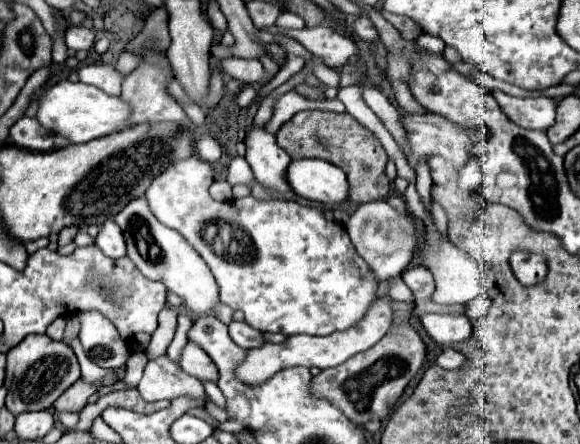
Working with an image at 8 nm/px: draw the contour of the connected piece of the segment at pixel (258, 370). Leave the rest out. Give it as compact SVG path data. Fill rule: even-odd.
M383 296L379 300L373 302L373 306L369 306L369 310L365 312L365 318L361 318L361 322L357 322L357 326L351 326L349 330L341 330L337 334L329 334L329 336L289 336L285 342L281 344L273 344L273 342L265 342L265 346L247 350L245 360L235 368L235 374L241 382L245 382L247 386L261 386L261 382L267 382L273 374L277 374L283 368L291 368L291 366L305 366L305 368L333 368L339 366L341 362L345 362L347 358L369 350L371 346L375 346L387 332L389 332L389 324L393 320L391 314L391 298Z

